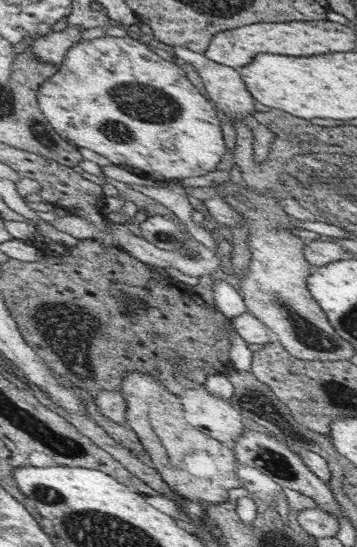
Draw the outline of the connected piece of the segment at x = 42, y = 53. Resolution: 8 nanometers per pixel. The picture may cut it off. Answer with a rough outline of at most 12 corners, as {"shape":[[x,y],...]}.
{"shape":[[66,26],[34,40],[34,55],[58,68],[81,41],[80,27]]}

